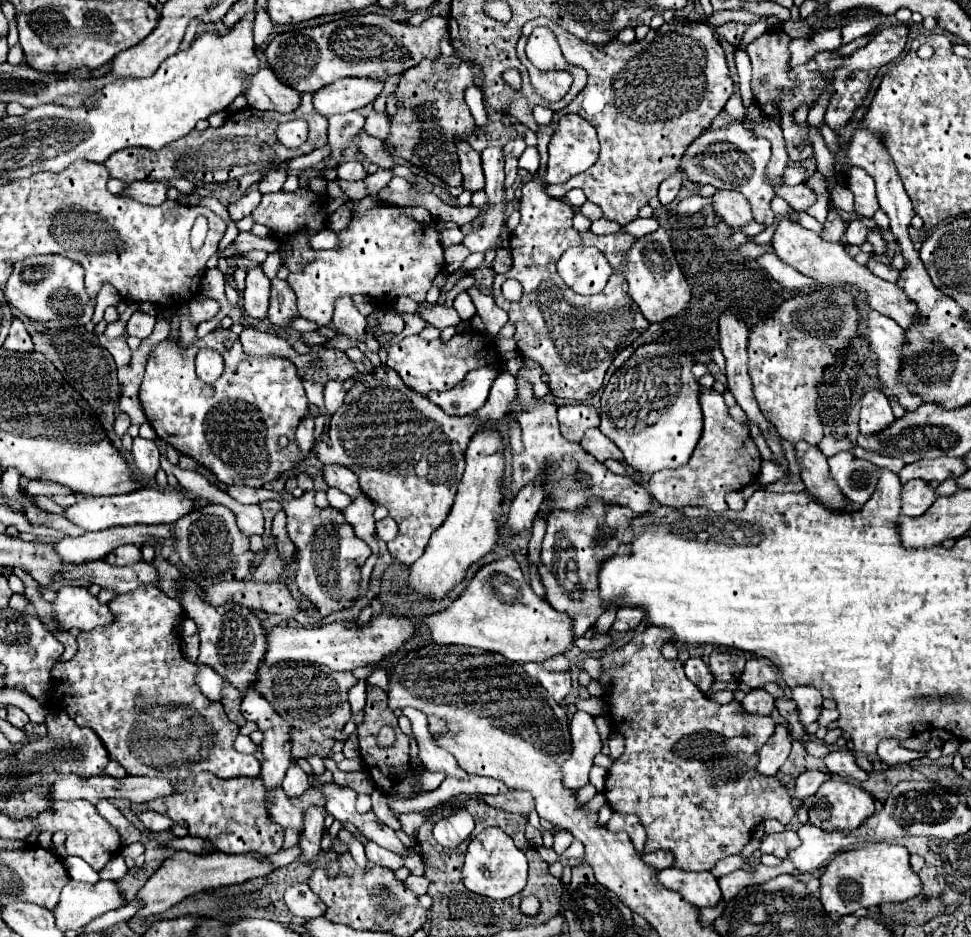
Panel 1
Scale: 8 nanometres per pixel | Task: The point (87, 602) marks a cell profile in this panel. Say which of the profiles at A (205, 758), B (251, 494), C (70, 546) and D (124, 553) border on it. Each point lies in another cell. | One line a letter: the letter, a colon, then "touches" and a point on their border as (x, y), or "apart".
A: touches (106, 623)
B: apart
C: apart
D: apart

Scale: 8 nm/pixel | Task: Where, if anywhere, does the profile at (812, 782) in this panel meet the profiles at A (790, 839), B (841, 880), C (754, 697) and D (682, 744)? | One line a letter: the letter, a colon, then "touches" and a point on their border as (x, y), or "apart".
A: apart
B: apart
C: apart
D: touches (792, 797)

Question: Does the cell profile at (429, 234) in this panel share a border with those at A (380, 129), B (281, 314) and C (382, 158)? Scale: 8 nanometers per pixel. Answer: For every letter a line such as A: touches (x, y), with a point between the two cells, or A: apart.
A: apart
B: touches (295, 296)
C: apart

